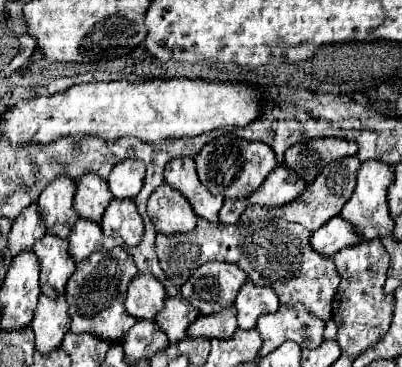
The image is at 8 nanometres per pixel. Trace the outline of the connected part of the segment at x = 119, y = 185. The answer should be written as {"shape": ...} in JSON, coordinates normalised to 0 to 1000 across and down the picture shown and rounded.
{"shape":[[[306,436],[296,452],[286,452],[266,485],[271,518],[291,545],[336,540],[356,507],[356,474],[361,452],[346,436]]]}

